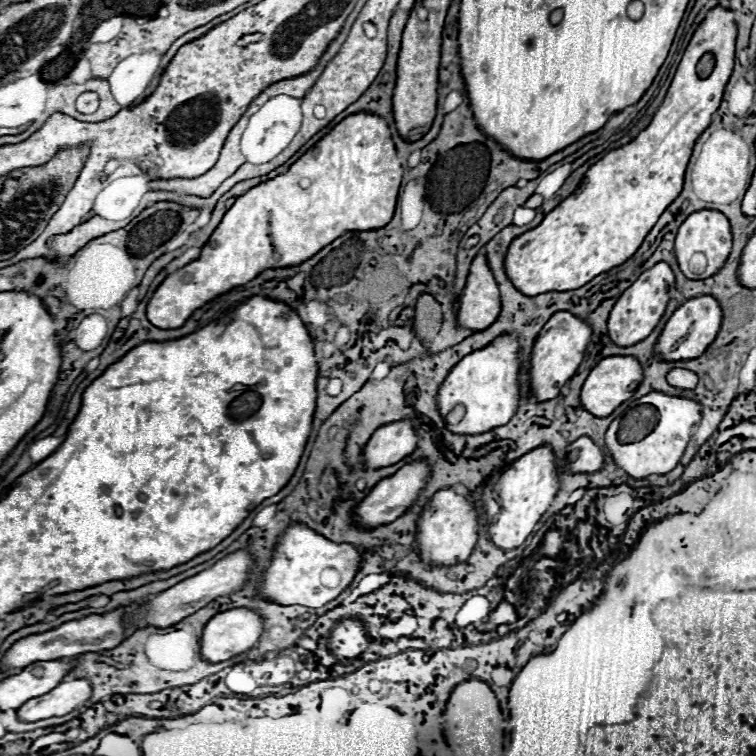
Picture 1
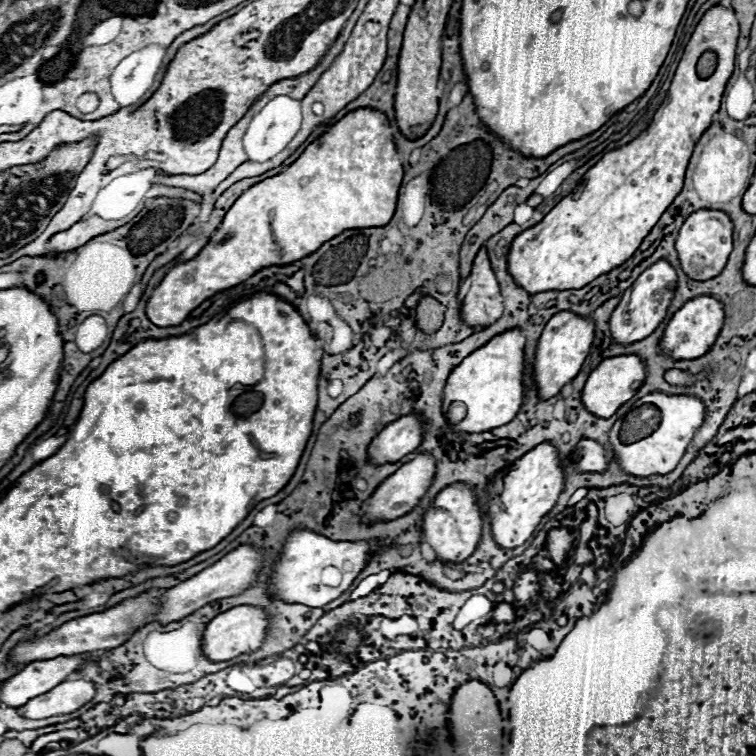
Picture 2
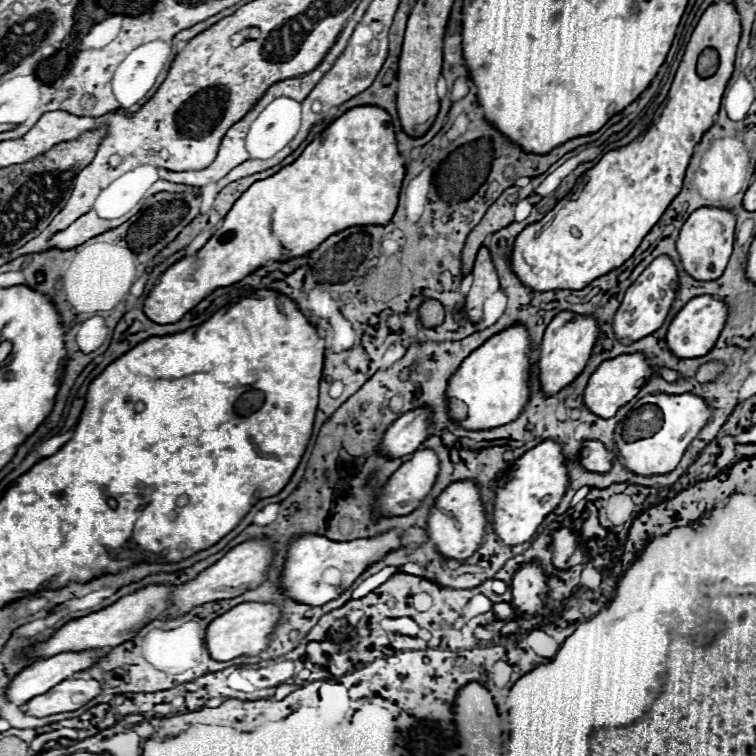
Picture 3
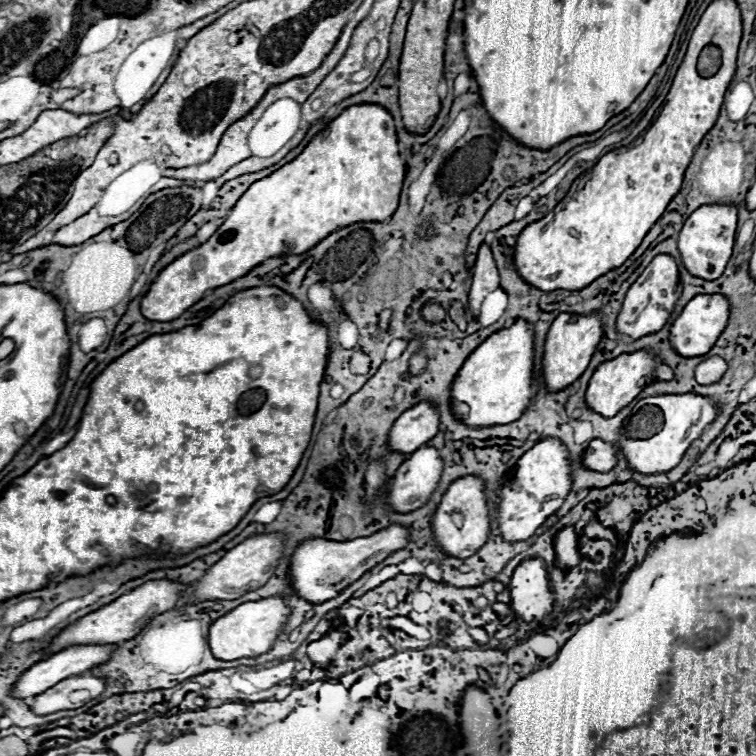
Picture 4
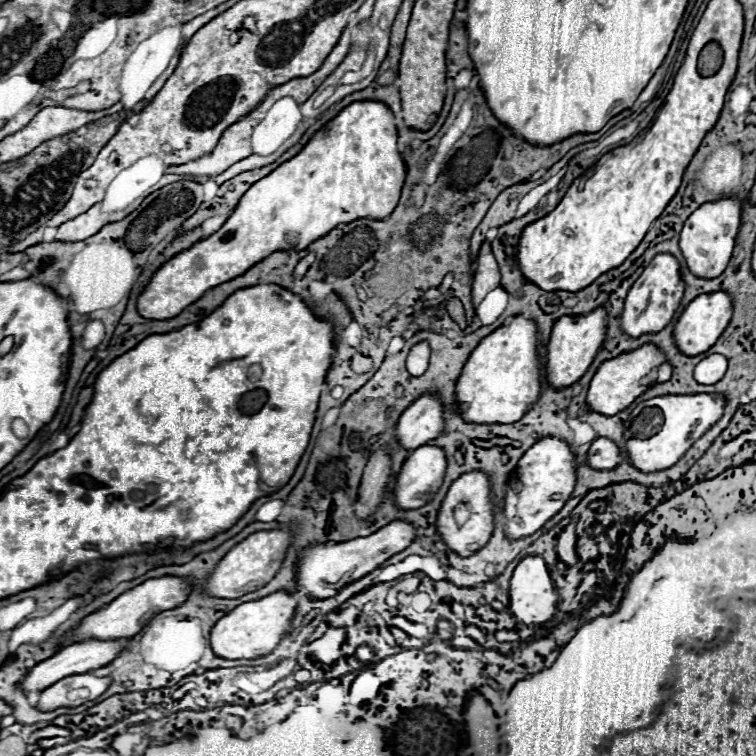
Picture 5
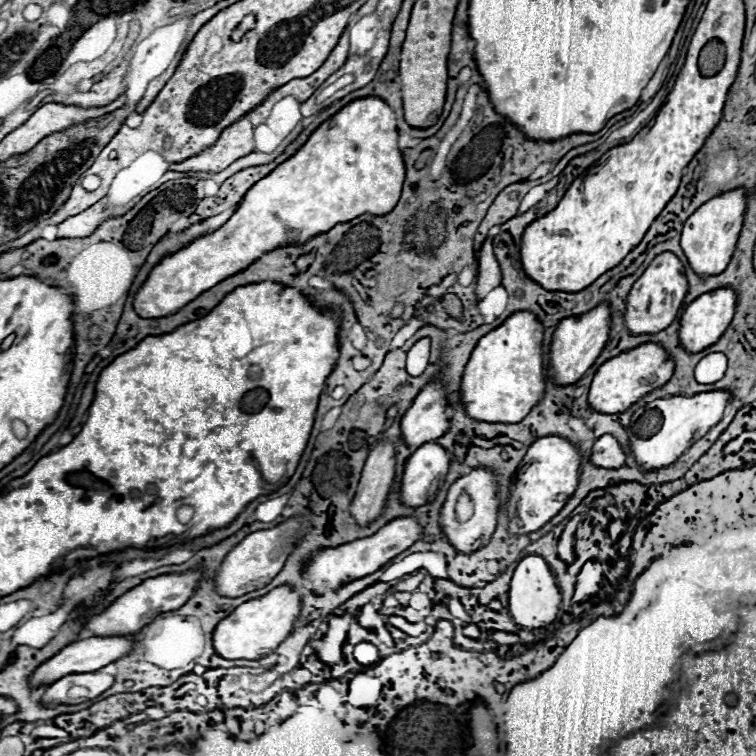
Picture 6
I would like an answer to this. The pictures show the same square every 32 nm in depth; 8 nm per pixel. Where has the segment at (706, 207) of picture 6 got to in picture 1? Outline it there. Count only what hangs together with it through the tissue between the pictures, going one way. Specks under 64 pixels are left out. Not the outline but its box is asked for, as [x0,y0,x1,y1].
[676,210,732,280]

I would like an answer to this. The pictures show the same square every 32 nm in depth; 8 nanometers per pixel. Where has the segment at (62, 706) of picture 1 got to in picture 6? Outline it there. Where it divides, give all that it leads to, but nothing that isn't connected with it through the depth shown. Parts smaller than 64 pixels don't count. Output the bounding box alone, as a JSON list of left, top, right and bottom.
[42,672,114,704]

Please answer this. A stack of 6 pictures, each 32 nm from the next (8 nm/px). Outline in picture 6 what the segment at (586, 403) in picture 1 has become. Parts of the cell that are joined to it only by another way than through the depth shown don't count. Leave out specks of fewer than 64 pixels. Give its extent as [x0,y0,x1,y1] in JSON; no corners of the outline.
[588,342,674,414]

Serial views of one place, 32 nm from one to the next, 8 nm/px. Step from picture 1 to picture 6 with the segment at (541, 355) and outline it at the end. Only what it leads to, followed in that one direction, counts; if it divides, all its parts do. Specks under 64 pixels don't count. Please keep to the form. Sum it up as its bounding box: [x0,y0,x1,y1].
[550,300,610,386]

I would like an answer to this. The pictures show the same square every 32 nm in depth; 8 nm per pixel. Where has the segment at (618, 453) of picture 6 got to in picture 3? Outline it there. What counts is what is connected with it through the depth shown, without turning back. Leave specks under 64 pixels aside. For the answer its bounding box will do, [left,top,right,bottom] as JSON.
[580,440,614,472]

